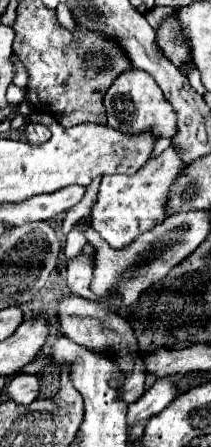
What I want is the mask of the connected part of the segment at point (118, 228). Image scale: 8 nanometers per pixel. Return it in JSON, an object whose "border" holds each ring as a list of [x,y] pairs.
{"border":[[[170,146],[160,156],[152,158],[142,166],[142,170],[130,176],[106,176],[100,182],[96,202],[92,206],[92,228],[112,246],[124,248],[140,234],[154,228],[158,222],[166,218],[166,194],[170,184],[178,178],[184,164],[178,160],[176,150]]]}

